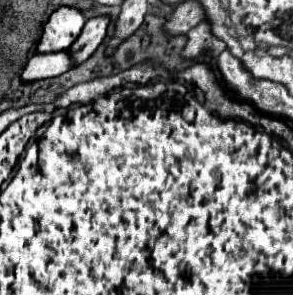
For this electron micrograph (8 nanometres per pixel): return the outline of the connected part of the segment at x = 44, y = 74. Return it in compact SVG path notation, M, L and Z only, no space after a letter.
M67 50L53 52L53 54L33 54L21 72L21 82L37 82L37 80L55 78L65 74L69 68L71 68L71 60Z

